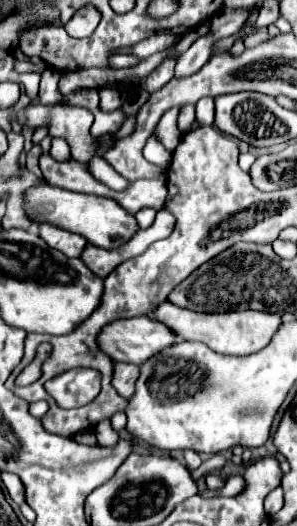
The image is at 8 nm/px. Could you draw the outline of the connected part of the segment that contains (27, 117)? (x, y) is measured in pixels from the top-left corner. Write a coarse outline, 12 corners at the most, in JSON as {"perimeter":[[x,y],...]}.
{"perimeter":[[29,104],[17,122],[47,126],[67,140],[77,162],[100,146],[93,114],[81,106]]}

